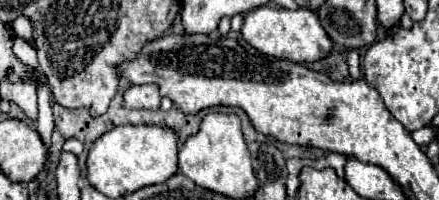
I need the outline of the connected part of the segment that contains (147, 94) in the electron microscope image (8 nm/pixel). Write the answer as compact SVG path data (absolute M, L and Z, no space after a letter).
M143 84L143 86L131 86L125 92L125 108L149 108L157 110L161 104L161 94L157 84Z

